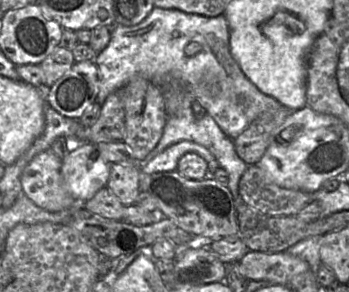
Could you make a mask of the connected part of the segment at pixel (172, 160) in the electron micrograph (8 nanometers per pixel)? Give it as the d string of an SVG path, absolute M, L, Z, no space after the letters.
M180 141L167 147L149 162L141 163L141 169L147 174L175 171L177 170L179 159L188 152L197 153L207 162L208 176L219 167L215 157L204 146L191 141Z

